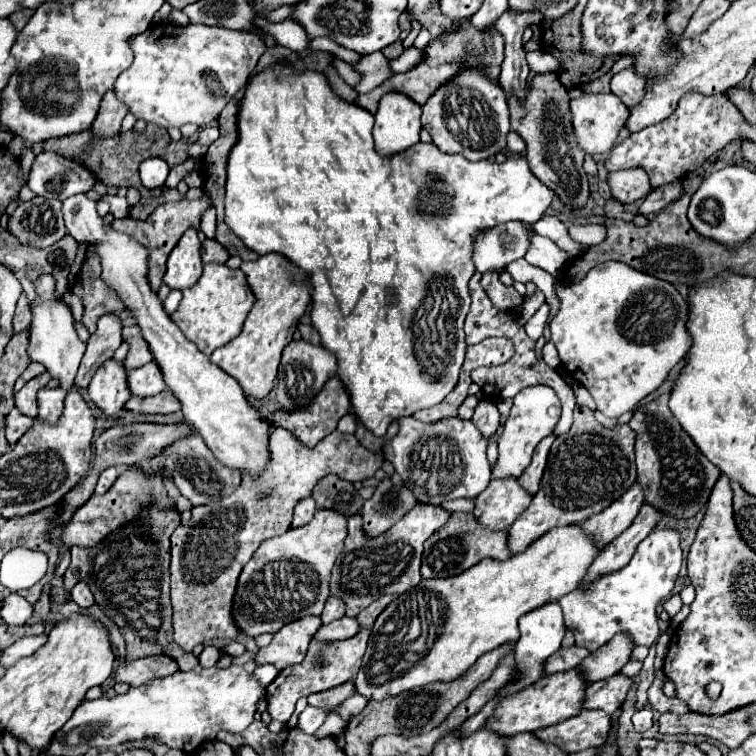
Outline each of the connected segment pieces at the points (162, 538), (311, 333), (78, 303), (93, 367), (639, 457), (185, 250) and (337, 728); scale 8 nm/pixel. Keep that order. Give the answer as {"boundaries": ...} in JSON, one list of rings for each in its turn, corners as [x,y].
{"boundaries":[[[[156,500],[146,506],[132,522],[120,526],[108,534],[102,542],[92,548],[72,548],[72,564],[64,574],[66,592],[72,592],[76,582],[86,582],[96,598],[96,604],[102,612],[116,622],[124,640],[126,640],[126,660],[138,660],[150,654],[166,654],[178,662],[182,670],[192,670],[198,664],[198,658],[192,652],[184,652],[172,640],[172,604],[170,604],[170,534],[180,524],[180,512],[170,506],[160,506]]],[[[300,322],[300,324],[298,324],[298,330],[300,330],[300,334],[302,334],[304,340],[308,340],[308,342],[312,342],[312,344],[320,344],[318,332],[316,332],[308,322]]],[[[68,290],[62,298],[64,298],[64,302],[72,308],[72,316],[74,316],[74,320],[80,322],[80,320],[82,320],[82,310],[84,310],[84,308],[82,308],[82,300],[80,300],[74,292],[70,292],[70,290]]],[[[116,314],[102,316],[98,320],[98,330],[90,334],[86,342],[86,352],[74,378],[74,386],[80,390],[88,388],[94,372],[102,366],[102,362],[112,358],[120,344],[122,344],[122,322],[118,320]]],[[[660,394],[658,398],[654,396],[646,400],[628,422],[636,434],[636,484],[644,490],[644,504],[654,506],[664,516],[674,516],[676,520],[690,520],[708,504],[712,488],[720,478],[720,470],[714,468],[708,458],[704,458],[704,454],[694,446],[690,436],[686,436],[678,422],[674,422],[674,416],[668,408],[668,398],[668,394]]],[[[186,230],[178,240],[168,258],[168,270],[164,274],[164,284],[176,290],[192,288],[202,276],[200,260],[200,240],[196,230]]],[[[331,713],[326,719],[325,723],[315,732],[315,737],[317,739],[326,736],[326,734],[336,735],[346,728],[346,724],[343,722],[342,718],[336,713]]]]}

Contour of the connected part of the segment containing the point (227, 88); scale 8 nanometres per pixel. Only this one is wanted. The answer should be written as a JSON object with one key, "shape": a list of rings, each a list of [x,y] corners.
{"shape":[[[188,24],[184,28],[176,26],[176,36],[174,36],[174,26],[162,26],[162,30],[156,32],[156,26],[140,34],[138,38],[132,38],[132,50],[134,50],[134,62],[128,70],[122,72],[122,76],[116,80],[116,94],[122,98],[122,102],[128,104],[130,112],[144,120],[144,122],[154,122],[156,126],[162,128],[180,128],[184,124],[210,124],[212,120],[218,118],[222,108],[232,100],[232,96],[246,84],[250,72],[256,68],[260,56],[264,54],[266,46],[264,40],[256,34],[242,34],[234,30],[222,30],[214,26],[204,26],[204,24]]]}

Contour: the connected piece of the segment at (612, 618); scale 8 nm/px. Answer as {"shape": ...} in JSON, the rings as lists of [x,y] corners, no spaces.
{"shape":[[[656,530],[638,546],[630,564],[622,570],[598,578],[590,590],[572,590],[558,602],[564,610],[564,624],[574,634],[576,644],[594,652],[616,634],[630,634],[634,646],[650,646],[658,638],[656,606],[672,594],[682,566],[680,536],[676,530]]]}

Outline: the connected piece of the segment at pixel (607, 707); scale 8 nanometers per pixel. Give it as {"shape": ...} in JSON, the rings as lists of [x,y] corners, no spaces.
{"shape":[[[614,674],[614,678],[604,678],[602,682],[594,682],[594,686],[586,688],[586,696],[582,702],[582,708],[586,710],[604,710],[608,714],[612,714],[614,710],[618,710],[630,690],[632,680],[622,676],[622,674]]]}

